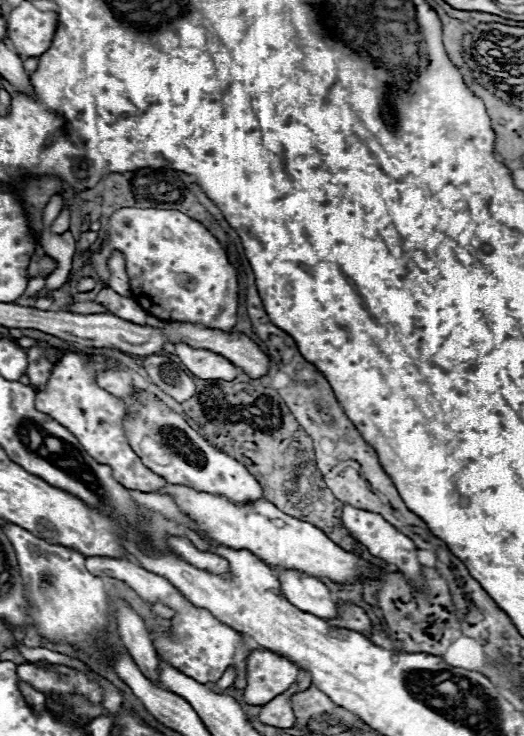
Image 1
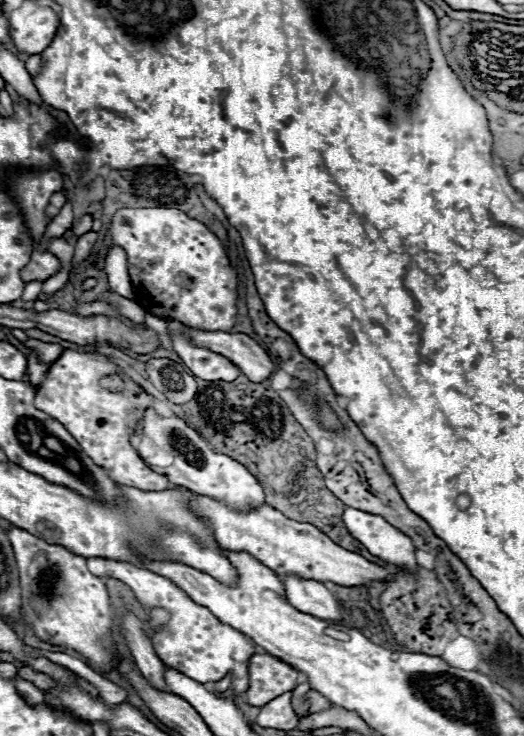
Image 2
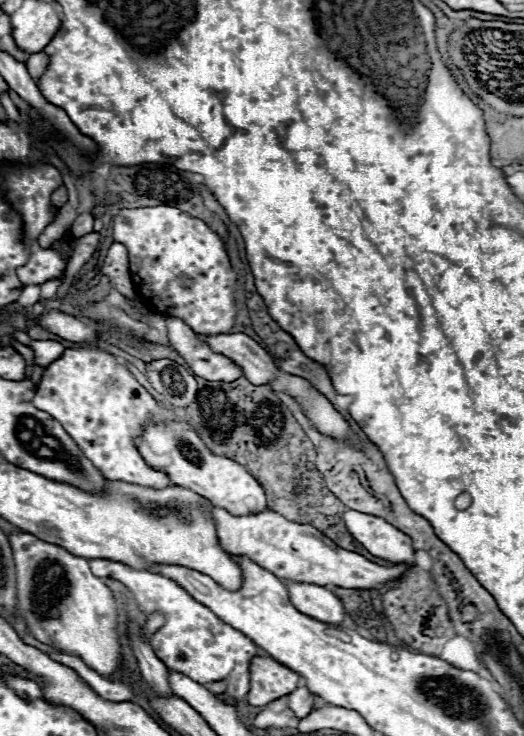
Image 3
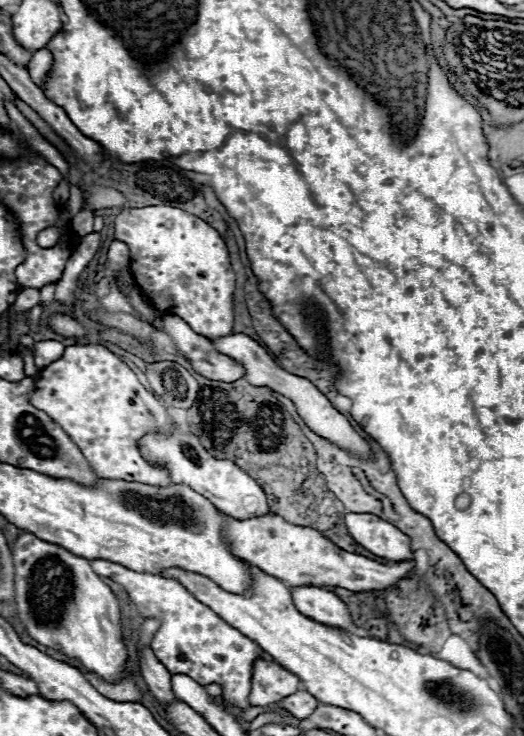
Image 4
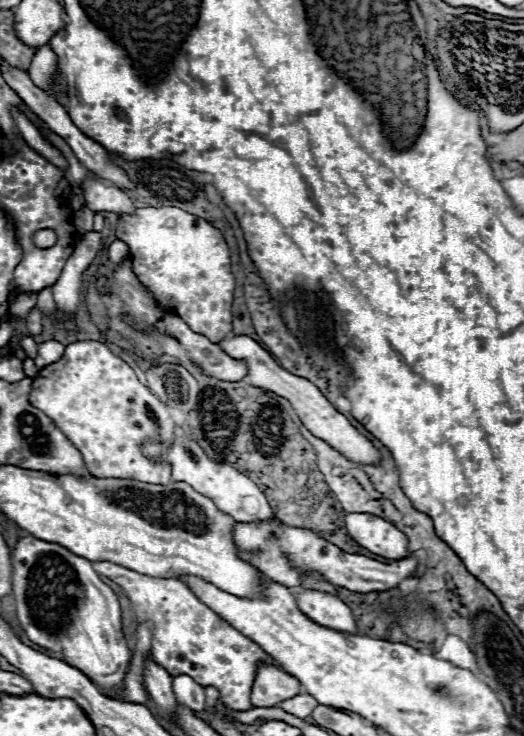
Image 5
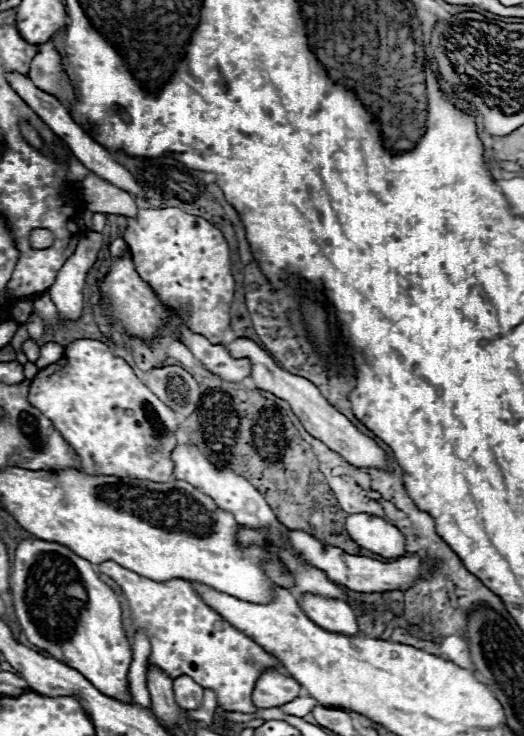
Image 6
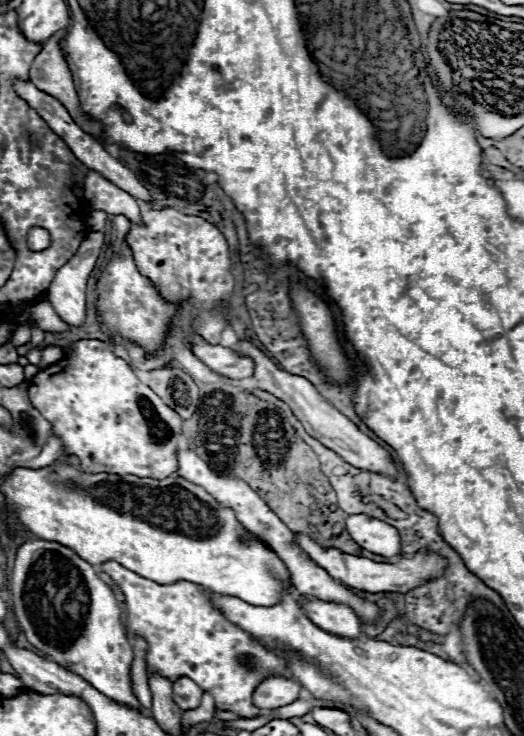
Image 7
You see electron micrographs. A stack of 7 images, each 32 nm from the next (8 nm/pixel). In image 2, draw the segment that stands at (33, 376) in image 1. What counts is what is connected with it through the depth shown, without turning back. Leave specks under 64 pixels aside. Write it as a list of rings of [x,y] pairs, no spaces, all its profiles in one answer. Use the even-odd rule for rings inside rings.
[[[32,352],[32,356],[28,358],[28,376],[30,376],[30,384],[34,384],[34,386],[40,386],[42,384],[42,380],[46,378],[46,372],[48,372],[48,364],[42,364],[42,362],[38,362],[38,358],[36,358],[36,352]]]

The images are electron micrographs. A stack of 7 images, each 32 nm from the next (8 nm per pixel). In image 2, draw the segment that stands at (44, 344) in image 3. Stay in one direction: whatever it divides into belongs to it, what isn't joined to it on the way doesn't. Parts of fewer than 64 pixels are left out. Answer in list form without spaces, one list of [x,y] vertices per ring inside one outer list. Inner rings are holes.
[[[26,340],[24,346],[32,348],[38,352],[38,360],[42,360],[44,364],[52,364],[54,360],[58,360],[58,356],[64,352],[64,348],[60,344],[52,344],[52,342],[42,342],[42,340]]]

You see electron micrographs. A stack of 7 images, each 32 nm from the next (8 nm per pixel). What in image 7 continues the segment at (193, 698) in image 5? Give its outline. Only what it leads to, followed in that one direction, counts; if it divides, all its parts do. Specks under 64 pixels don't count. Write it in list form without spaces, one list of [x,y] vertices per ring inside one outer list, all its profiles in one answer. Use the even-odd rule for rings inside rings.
[[[180,678],[180,680],[174,682],[172,698],[182,710],[192,710],[192,708],[200,706],[202,690],[190,678]]]

